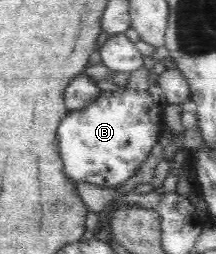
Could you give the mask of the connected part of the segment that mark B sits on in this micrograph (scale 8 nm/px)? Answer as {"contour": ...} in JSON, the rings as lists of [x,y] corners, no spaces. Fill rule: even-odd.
{"contour":[[[131,86],[118,91],[102,90],[99,98],[87,108],[70,111],[56,130],[60,158],[68,178],[116,188],[134,176],[161,135],[162,108],[156,106],[148,90]]]}

